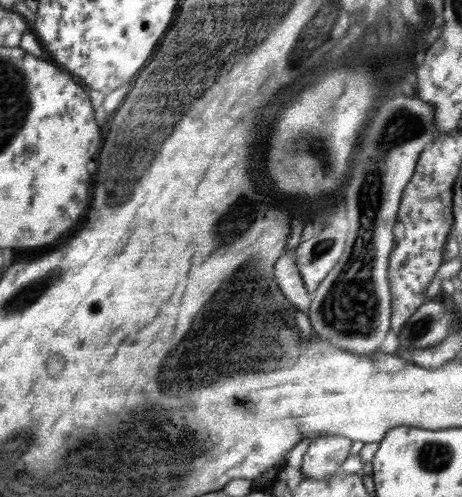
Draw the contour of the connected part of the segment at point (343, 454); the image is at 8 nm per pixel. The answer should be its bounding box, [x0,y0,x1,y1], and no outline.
[301,436,352,480]

